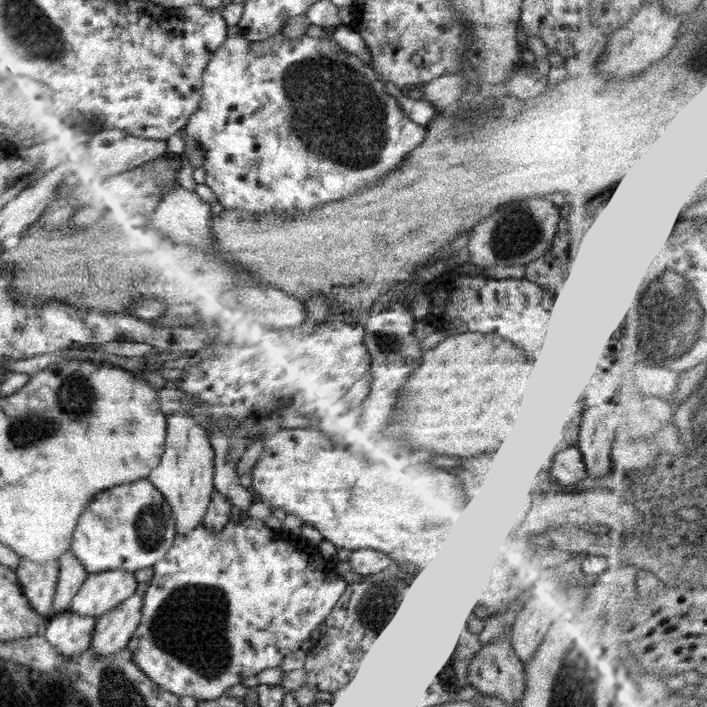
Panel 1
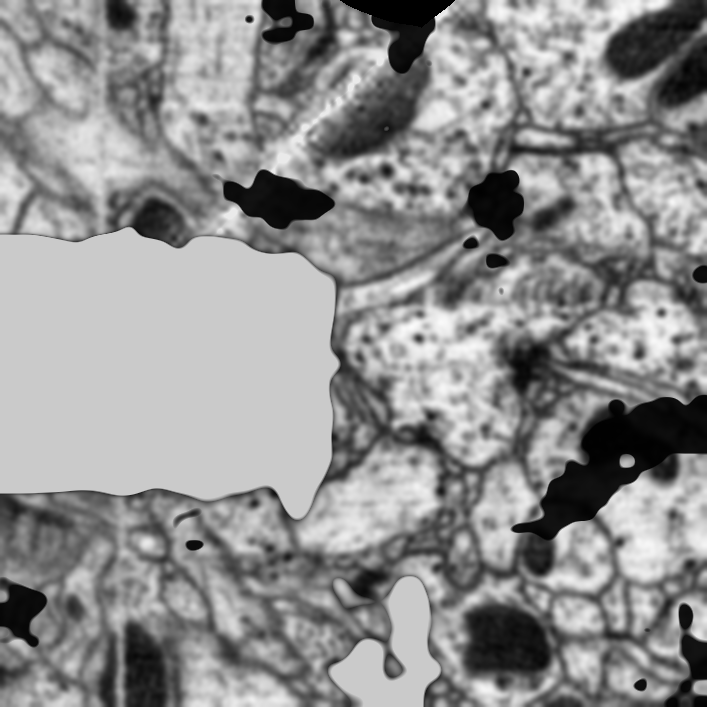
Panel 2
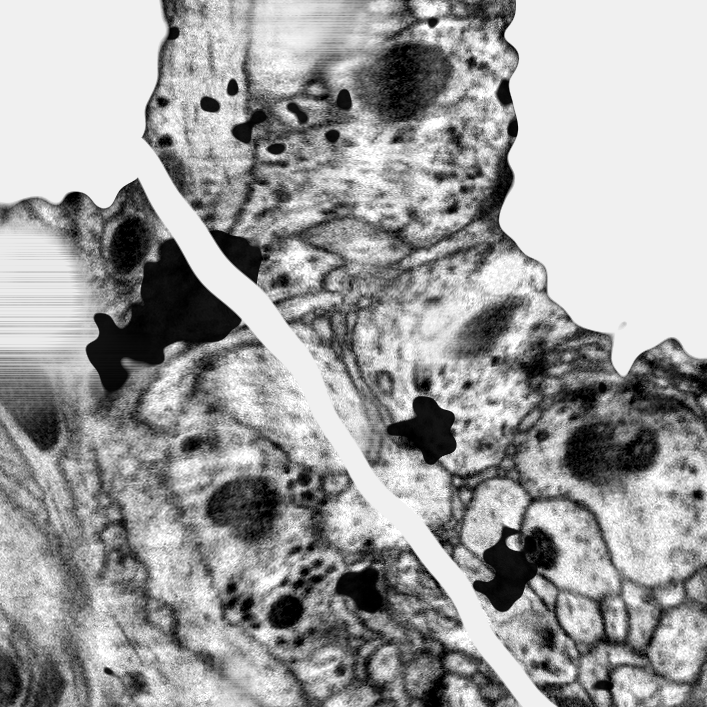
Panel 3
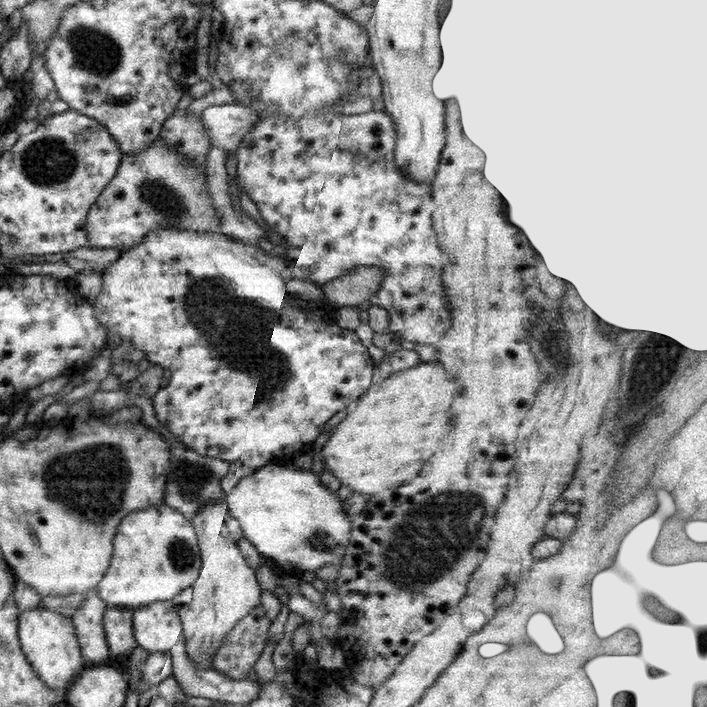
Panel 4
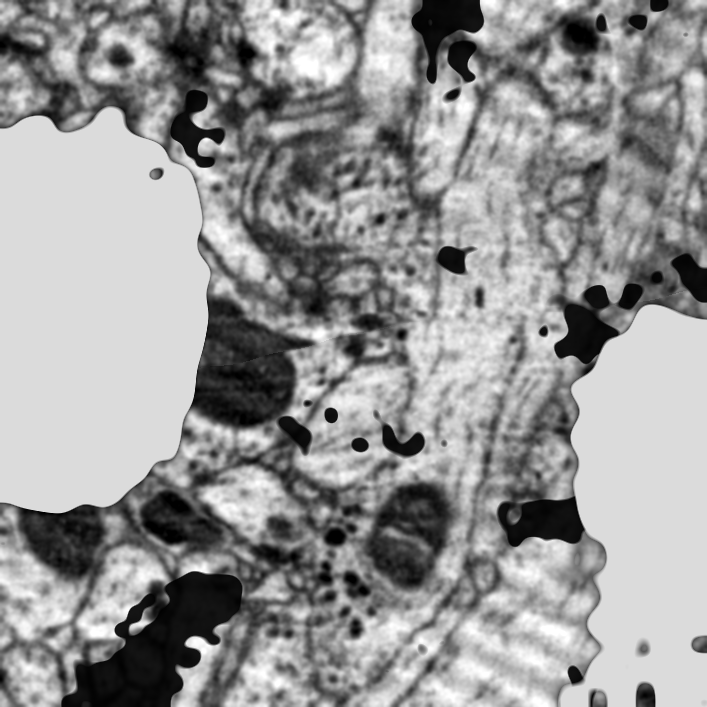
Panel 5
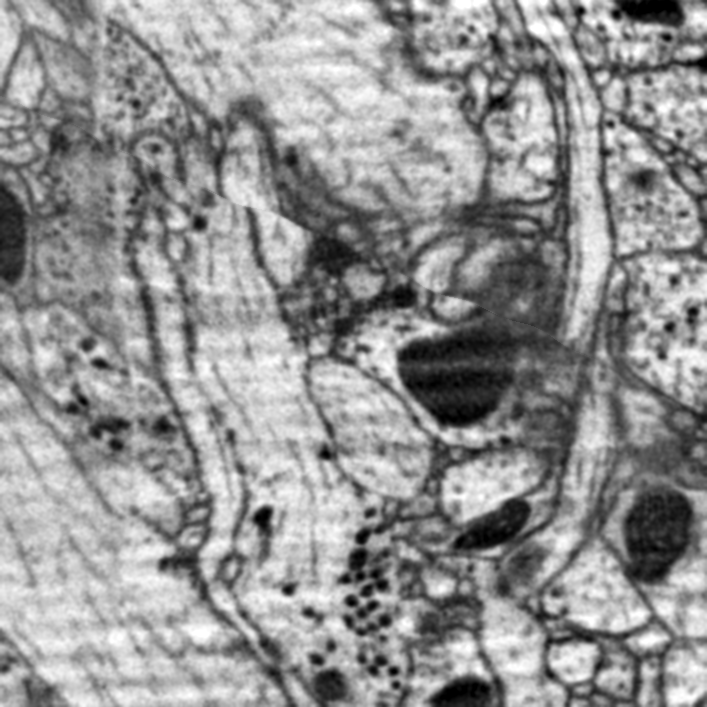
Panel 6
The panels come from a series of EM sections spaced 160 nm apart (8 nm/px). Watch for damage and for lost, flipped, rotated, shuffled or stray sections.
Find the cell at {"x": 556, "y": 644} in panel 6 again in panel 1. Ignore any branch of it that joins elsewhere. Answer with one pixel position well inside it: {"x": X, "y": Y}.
{"x": 99, "y": 593}

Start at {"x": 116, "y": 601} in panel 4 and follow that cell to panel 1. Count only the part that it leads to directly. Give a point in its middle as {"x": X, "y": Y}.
{"x": 129, "y": 528}

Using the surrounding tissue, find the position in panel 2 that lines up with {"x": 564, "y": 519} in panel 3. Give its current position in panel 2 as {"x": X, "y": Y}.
{"x": 571, "y": 532}

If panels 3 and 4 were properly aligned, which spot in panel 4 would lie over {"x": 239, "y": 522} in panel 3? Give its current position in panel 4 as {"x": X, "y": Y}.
{"x": 463, "y": 530}

